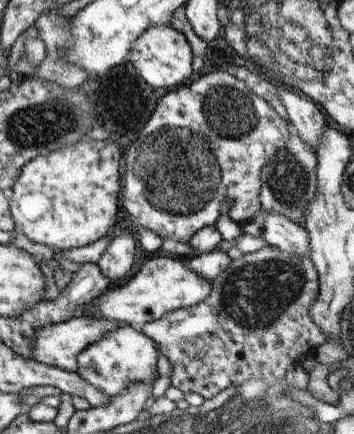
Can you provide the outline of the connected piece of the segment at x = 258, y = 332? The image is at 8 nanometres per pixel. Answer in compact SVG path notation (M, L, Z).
M269 245L232 259L226 270L211 280L210 294L202 302L167 312L147 322L140 332L155 342L172 367L172 387L183 394L192 392L209 400L218 392L246 381L282 382L288 365L298 364L300 355L311 356L319 344L327 342L326 335L309 317L309 304L315 300L318 289L317 272L308 256L298 256Z

